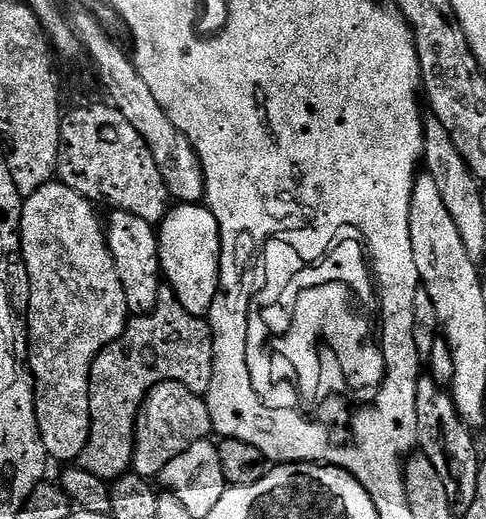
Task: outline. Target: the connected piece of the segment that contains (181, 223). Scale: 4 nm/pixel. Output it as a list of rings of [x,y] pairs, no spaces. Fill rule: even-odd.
[[[185,203],[177,207],[159,227],[159,254],[164,274],[169,274],[177,291],[209,291],[218,286],[220,265],[218,263],[219,238],[216,220],[203,205],[196,207]]]

